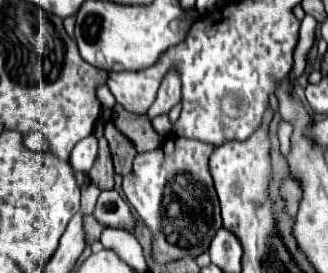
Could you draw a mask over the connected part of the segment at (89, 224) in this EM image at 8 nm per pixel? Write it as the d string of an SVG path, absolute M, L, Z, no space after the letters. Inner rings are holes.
M84 216L84 230L86 230L86 242L88 242L88 244L98 242L102 230L106 230L106 228L108 228L108 226L96 222L94 216Z

